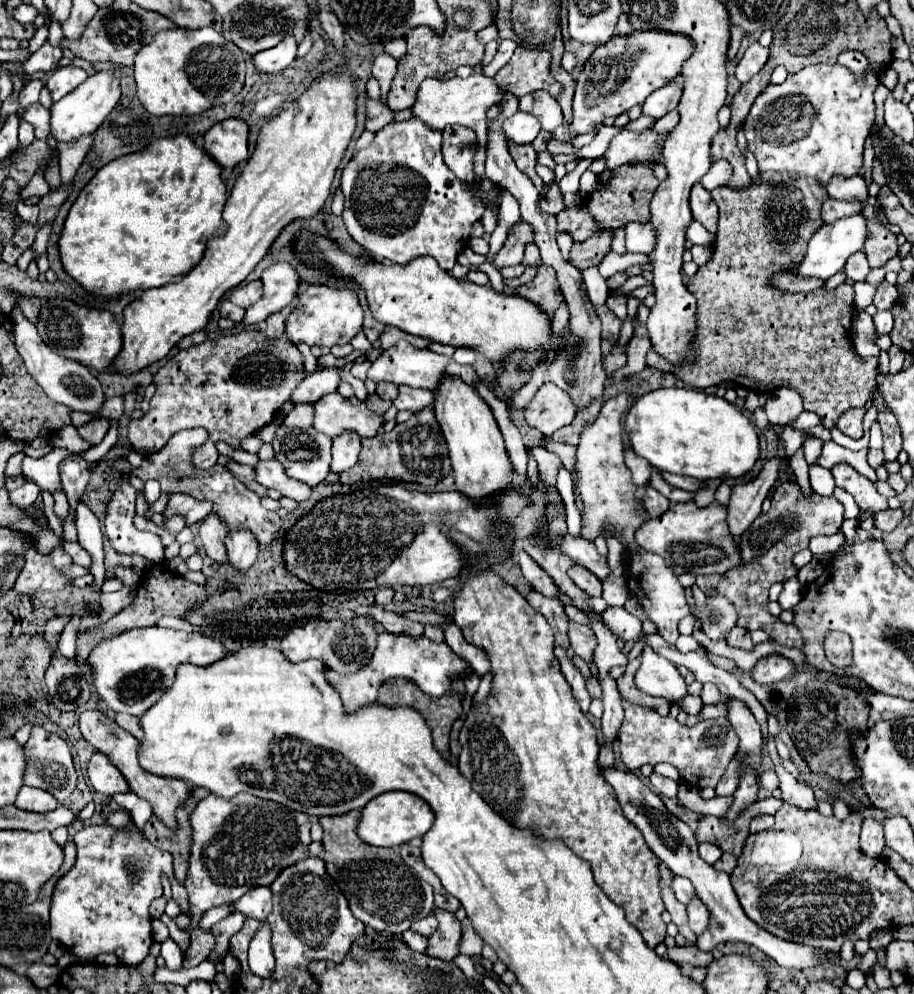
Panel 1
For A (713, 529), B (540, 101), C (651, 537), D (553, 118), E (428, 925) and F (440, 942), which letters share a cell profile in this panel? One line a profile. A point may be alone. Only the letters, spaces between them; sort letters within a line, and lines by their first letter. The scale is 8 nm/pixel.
A C
B D
E
F

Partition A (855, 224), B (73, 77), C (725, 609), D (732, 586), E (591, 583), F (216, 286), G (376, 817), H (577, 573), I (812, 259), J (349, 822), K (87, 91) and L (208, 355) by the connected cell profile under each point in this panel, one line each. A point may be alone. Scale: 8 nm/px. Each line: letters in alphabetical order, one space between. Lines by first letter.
A I
B
C
D
E H
F
G
J
K
L

